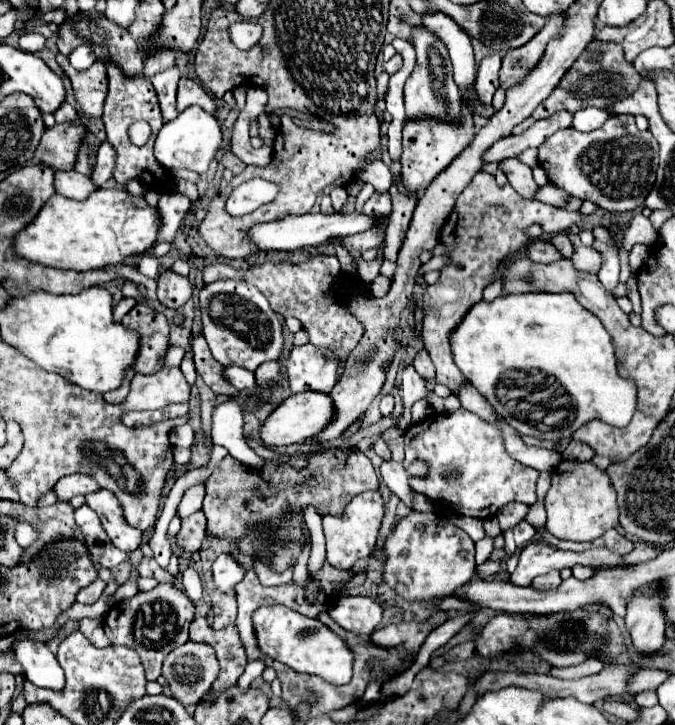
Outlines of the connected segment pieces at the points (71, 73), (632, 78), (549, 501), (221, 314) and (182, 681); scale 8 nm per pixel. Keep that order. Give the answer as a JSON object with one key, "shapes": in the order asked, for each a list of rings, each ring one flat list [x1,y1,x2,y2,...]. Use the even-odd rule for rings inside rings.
{"shapes":[[[61,53,57,55,57,63,63,67,65,75,71,79,77,103,83,107,83,111,93,117,101,117,103,99,107,95,107,75,105,75,103,63,95,61,89,69,77,71,69,65,69,59]],[[593,39,587,49,579,55,579,59,571,65,571,69,563,75,555,91,529,115,527,121,523,121,519,127,515,127,513,133,523,133,527,127,531,127,535,121,549,117,557,111,569,111,575,113,585,107,607,107,607,103,615,103,615,99,623,99,623,95,629,95,639,85,639,73,631,63,625,61,623,49,615,43,603,43]],[[563,459,551,473,551,489,545,497,545,511,547,531,557,539,567,541,591,543,619,523,615,489,607,477,607,471,599,469,595,463,577,463]],[[235,279,215,281,201,289,199,301,203,313,203,335,219,363,255,371,261,363,279,359,283,349,281,321,255,285]],[[187,641,185,645,173,649,163,663,163,677,167,679,173,697,179,699,185,707,199,703,205,697,205,693,211,689,217,675,219,675,219,663,215,657,215,649,211,645,197,641]]]}

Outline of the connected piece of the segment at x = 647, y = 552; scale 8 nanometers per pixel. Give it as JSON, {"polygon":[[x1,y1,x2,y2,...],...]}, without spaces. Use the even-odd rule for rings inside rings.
{"polygon":[[637,541,635,549,629,555,625,555,625,561,631,563,631,565,635,565,635,563,643,563,643,561,649,561,649,559,655,559,655,557,657,557,655,547,651,547,649,543]]}

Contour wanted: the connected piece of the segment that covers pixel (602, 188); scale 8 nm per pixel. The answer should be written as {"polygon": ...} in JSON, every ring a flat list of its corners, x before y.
{"polygon":[[611,115,603,127,581,133,575,129,557,131,539,147,539,163,549,181,577,199,587,199,609,213,625,213,643,207,655,183,659,145,651,131,639,131,635,117]]}

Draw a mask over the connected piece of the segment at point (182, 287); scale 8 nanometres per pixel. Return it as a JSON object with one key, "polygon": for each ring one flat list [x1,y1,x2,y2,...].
{"polygon":[[165,269,157,277,157,283,159,283,159,287,157,287,159,301,169,309,181,309,193,291,189,279,183,275,177,275,171,269]]}

